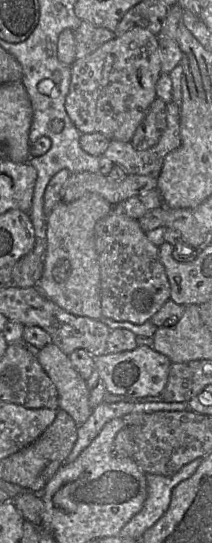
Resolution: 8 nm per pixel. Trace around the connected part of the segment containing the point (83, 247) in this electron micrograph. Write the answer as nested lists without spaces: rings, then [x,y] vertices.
[[[87,193],[71,203],[59,202],[47,217],[46,257],[37,288],[47,299],[67,312],[96,320],[103,316],[95,225],[108,215],[112,207],[99,194]]]

